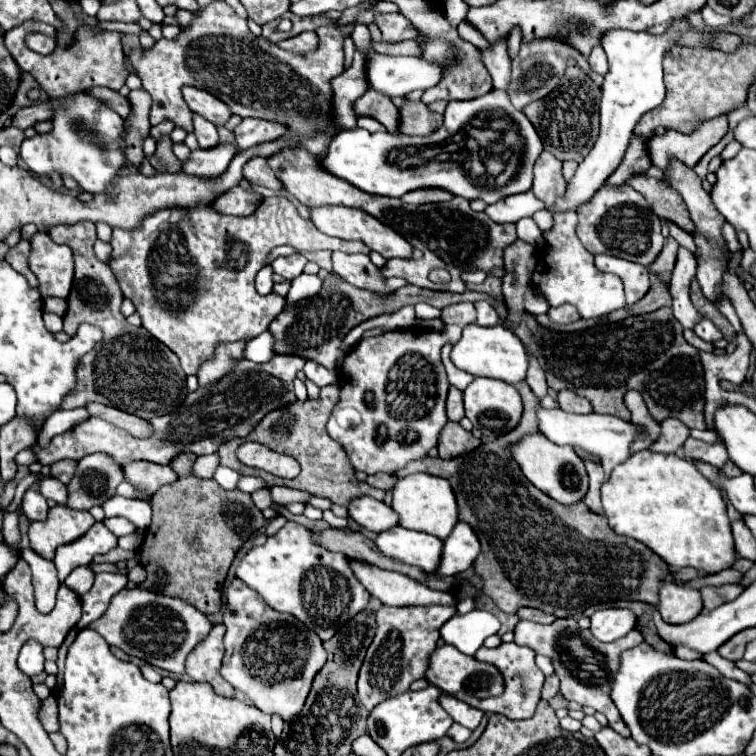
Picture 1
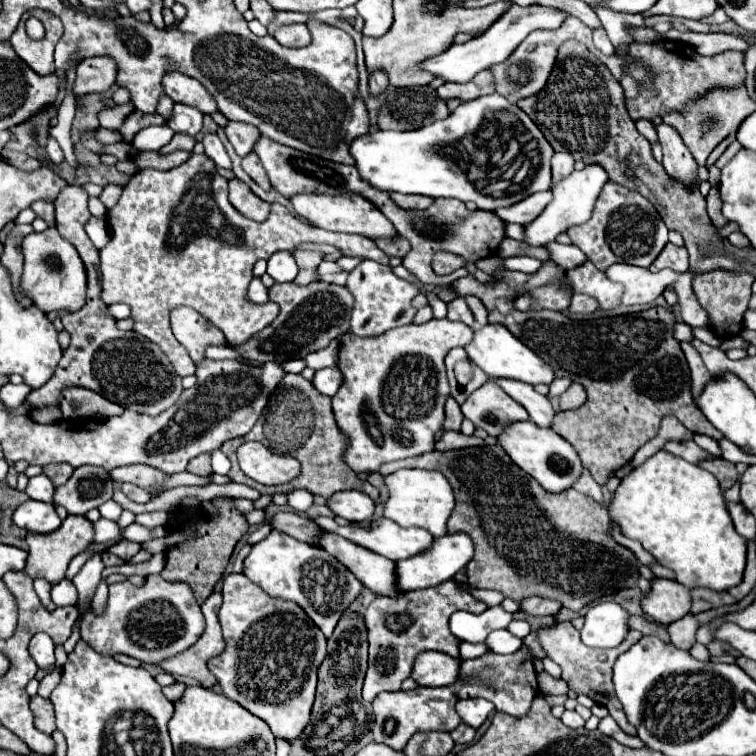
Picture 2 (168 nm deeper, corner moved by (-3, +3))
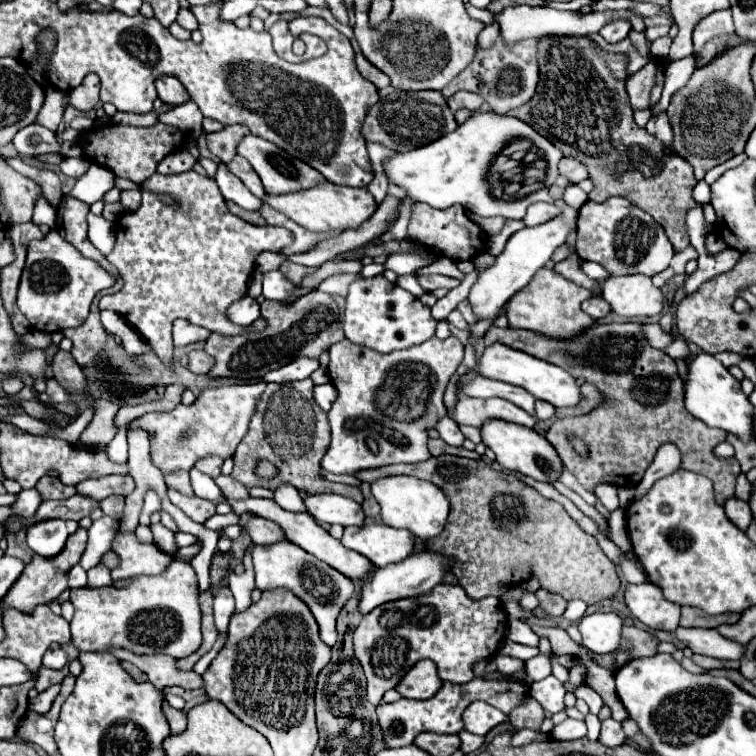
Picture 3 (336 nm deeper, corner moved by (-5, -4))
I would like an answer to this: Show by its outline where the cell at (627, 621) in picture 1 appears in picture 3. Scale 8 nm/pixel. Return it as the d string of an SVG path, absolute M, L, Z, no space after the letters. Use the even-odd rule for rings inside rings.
M594 613L582 617L578 631L582 635L582 645L596 655L612 653L620 645L622 619L616 613Z

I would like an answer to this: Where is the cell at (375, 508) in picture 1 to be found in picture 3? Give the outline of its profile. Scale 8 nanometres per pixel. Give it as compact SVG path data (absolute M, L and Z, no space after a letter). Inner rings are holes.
M318 493L318 495L306 495L304 497L306 511L320 523L338 523L338 525L356 525L360 527L364 523L364 511L362 507L348 499L334 493Z

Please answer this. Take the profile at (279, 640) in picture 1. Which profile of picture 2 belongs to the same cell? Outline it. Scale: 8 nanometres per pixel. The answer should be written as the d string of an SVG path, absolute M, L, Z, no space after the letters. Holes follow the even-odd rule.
M228 574L224 578L222 596L224 602L218 616L226 640L226 650L220 656L212 658L208 668L222 686L224 696L242 704L254 716L266 720L276 738L286 738L292 742L310 722L310 708L316 694L316 672L326 658L326 638L298 604L268 596L244 574Z

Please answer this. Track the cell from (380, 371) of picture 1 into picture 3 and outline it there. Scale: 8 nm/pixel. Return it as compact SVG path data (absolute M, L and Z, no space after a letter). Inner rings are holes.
M434 337L418 347L410 347L406 351L392 351L386 355L372 351L364 345L356 345L348 339L334 343L330 347L328 375L338 391L338 399L328 413L332 441L322 459L322 467L330 473L356 473L362 469L374 469L394 463L418 463L428 459L430 457L426 449L428 429L432 429L436 421L442 419L446 413L442 397L462 357L464 357L464 347L454 337L448 337L444 341Z

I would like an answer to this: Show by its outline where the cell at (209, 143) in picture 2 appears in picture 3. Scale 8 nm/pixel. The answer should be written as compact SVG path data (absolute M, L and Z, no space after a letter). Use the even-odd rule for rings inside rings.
M224 163L218 165L218 173L216 173L216 183L224 195L226 201L232 201L236 205L240 205L242 209L248 209L248 211L260 211L264 201L254 197L246 187L244 183L240 183L240 179L236 179Z

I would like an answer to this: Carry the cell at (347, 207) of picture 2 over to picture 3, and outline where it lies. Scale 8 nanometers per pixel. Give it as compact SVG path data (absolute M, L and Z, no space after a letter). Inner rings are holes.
M322 183L310 189L286 193L286 195L266 195L266 203L274 207L276 211L284 213L298 225L310 229L310 231L346 231L346 229L356 229L360 227L374 211L376 211L376 201L366 189L354 189L354 187L340 187L334 183Z

